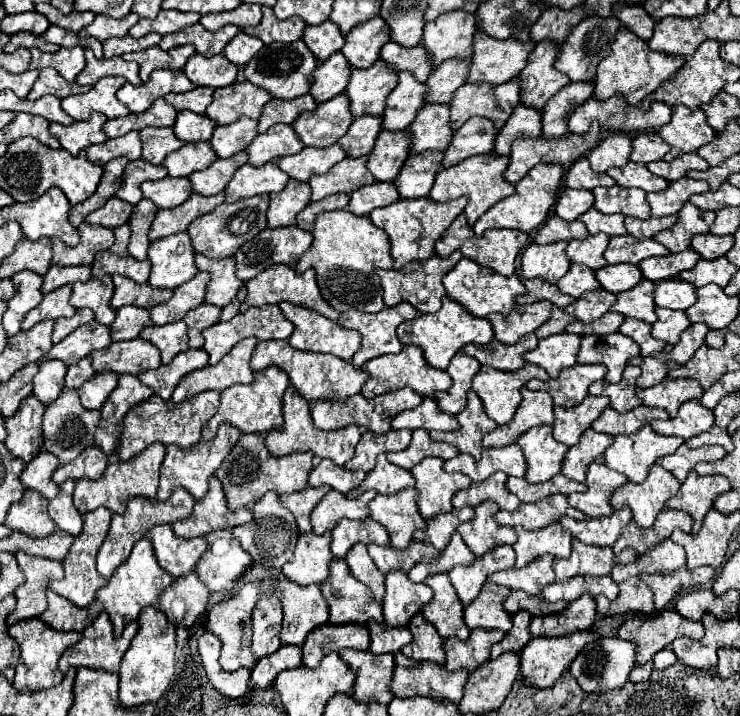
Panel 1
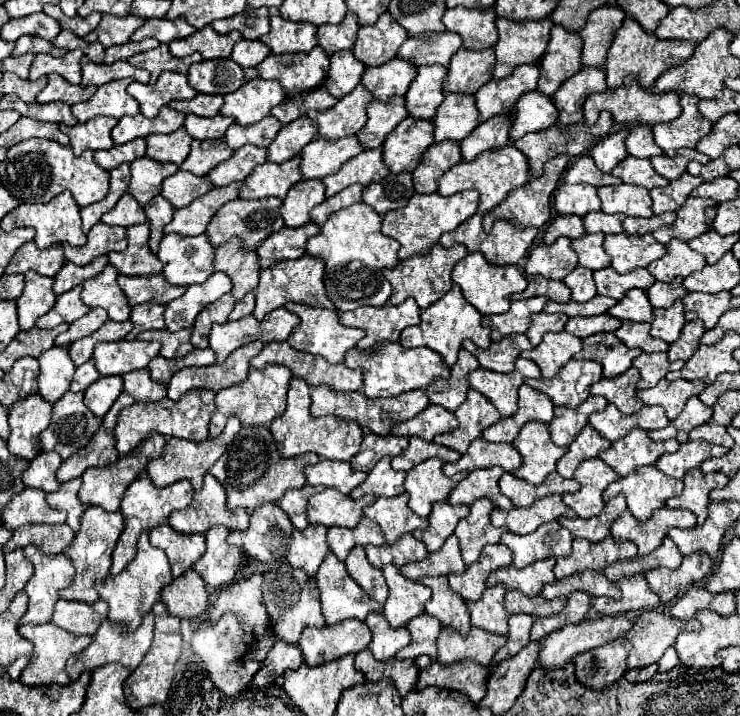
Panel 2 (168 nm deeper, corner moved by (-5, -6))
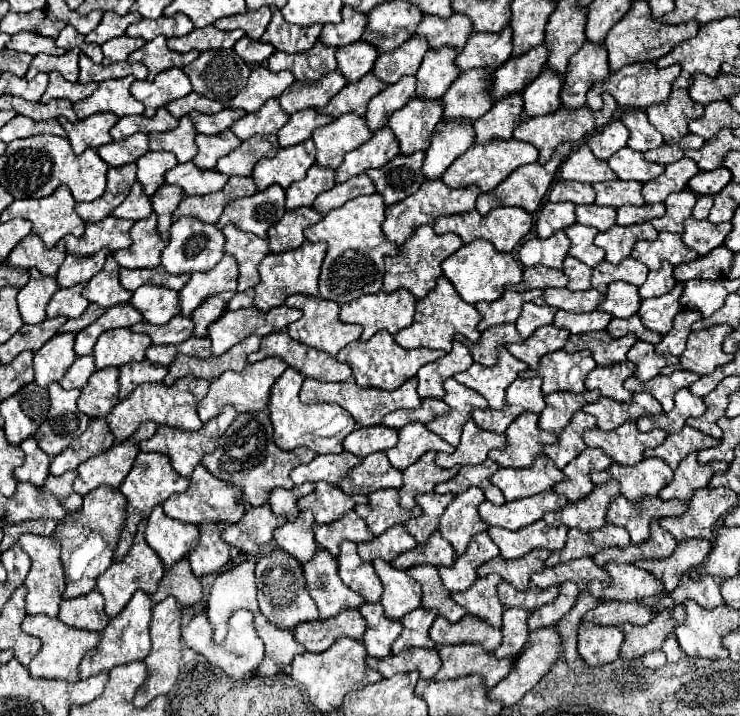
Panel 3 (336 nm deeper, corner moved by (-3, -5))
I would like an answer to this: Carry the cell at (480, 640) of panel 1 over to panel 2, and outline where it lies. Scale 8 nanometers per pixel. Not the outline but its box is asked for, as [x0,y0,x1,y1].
[438,626,506,666]

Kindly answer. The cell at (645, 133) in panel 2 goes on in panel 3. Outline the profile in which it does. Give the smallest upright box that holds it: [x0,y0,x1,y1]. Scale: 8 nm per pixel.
[622,109,662,151]

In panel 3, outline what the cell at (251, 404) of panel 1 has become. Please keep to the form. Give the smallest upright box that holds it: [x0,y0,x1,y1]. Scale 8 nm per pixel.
[198,357,288,423]

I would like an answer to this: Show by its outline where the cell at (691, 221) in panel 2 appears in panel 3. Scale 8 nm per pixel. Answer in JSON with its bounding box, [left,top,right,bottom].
[650,189,698,233]

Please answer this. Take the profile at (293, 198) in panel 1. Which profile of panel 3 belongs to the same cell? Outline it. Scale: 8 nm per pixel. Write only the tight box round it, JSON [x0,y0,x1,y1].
[286,165,334,211]

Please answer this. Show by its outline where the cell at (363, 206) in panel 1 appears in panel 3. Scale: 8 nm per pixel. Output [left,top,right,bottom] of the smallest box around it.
[366,153,424,205]

